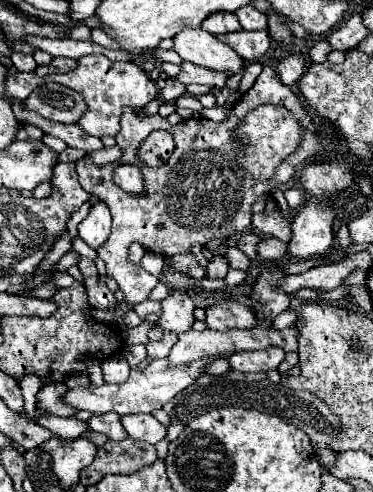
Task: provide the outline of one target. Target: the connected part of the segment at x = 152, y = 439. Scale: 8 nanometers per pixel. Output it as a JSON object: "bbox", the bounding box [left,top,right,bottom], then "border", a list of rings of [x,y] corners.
{"bbox":[120,414,166,444],"border":[[[126,414],[120,420],[132,440],[156,444],[166,436],[166,426],[160,424],[152,414]]]}

